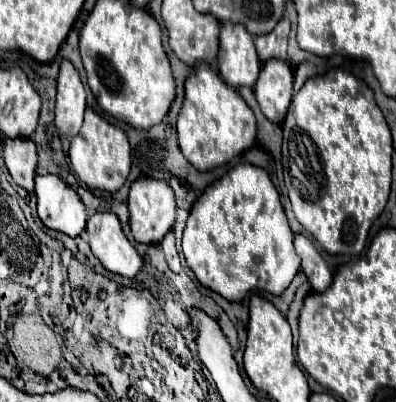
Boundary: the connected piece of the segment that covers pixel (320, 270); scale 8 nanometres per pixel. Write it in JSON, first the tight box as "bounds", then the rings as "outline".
{"bounds":[294,235,332,293],"outline":[[[296,235],[294,247],[296,247],[296,253],[302,257],[302,271],[306,273],[312,289],[316,293],[326,291],[332,283],[332,273],[330,273],[326,261],[322,259],[320,251],[316,249],[314,241],[304,237],[304,235]]]}

